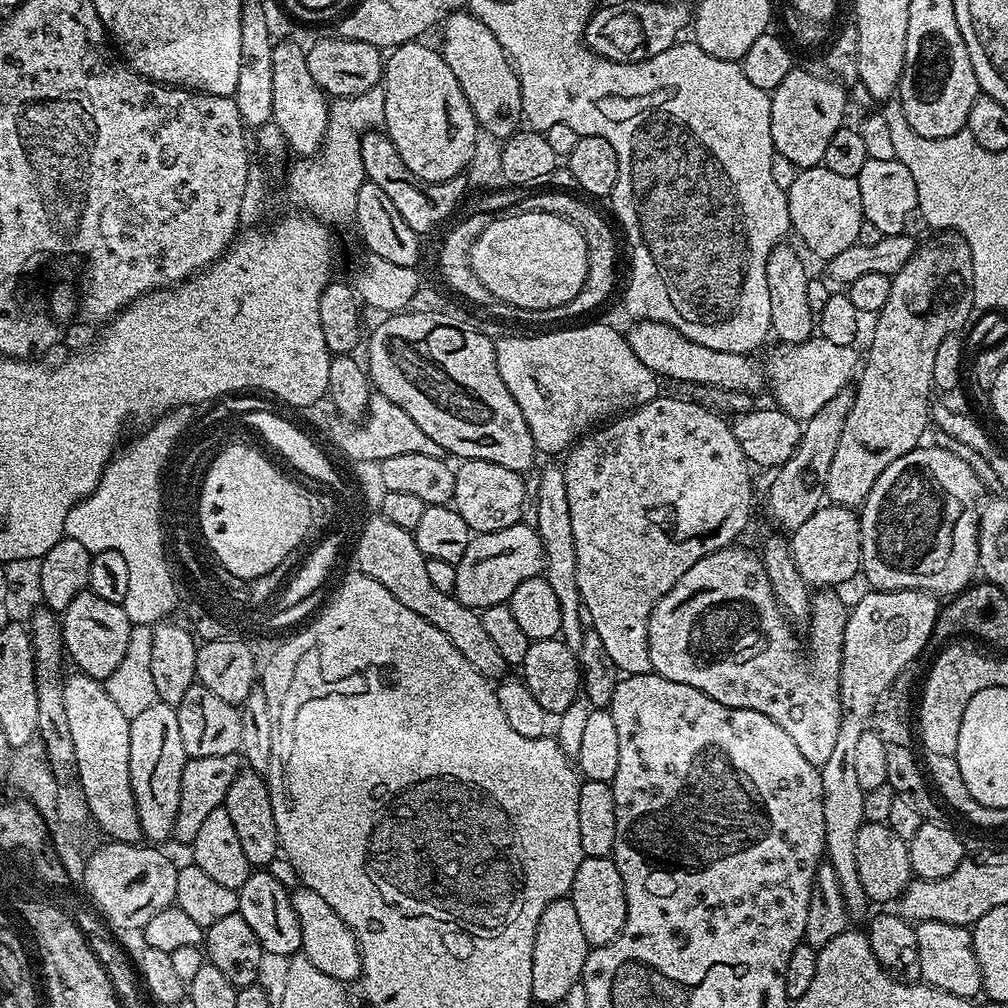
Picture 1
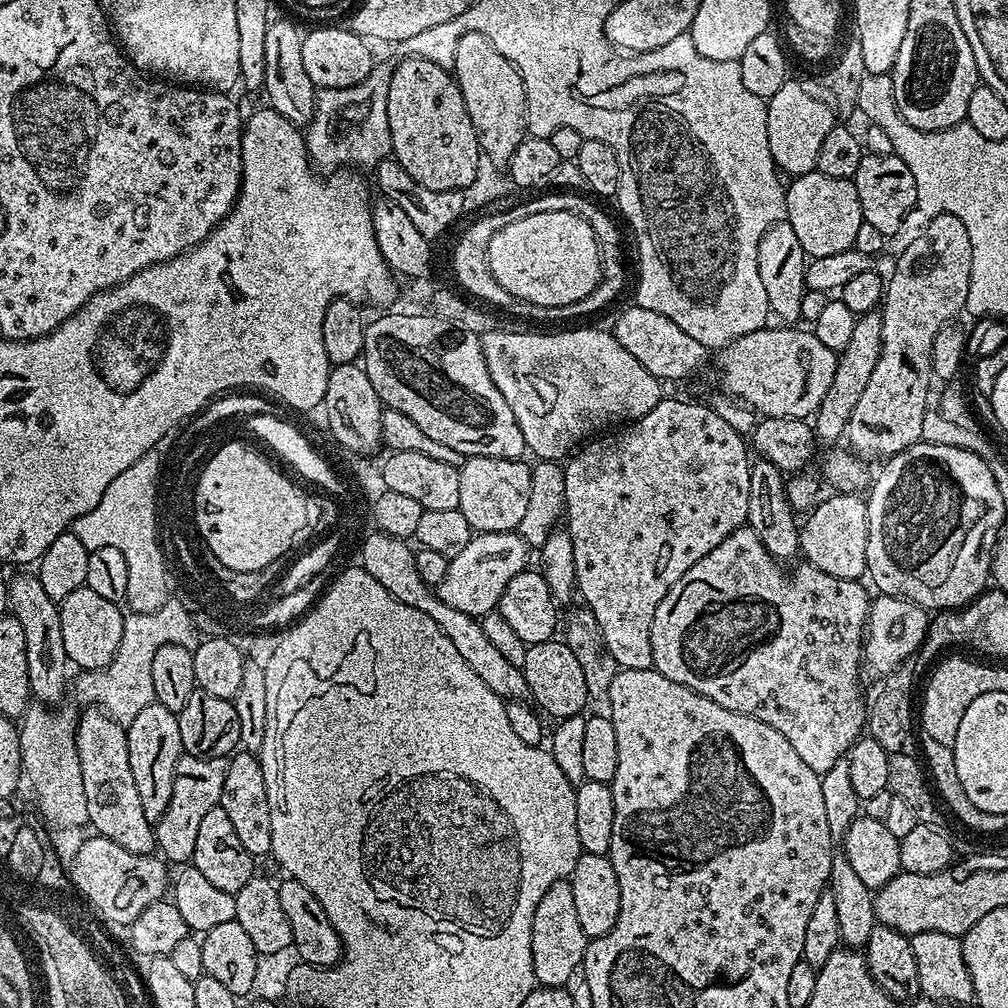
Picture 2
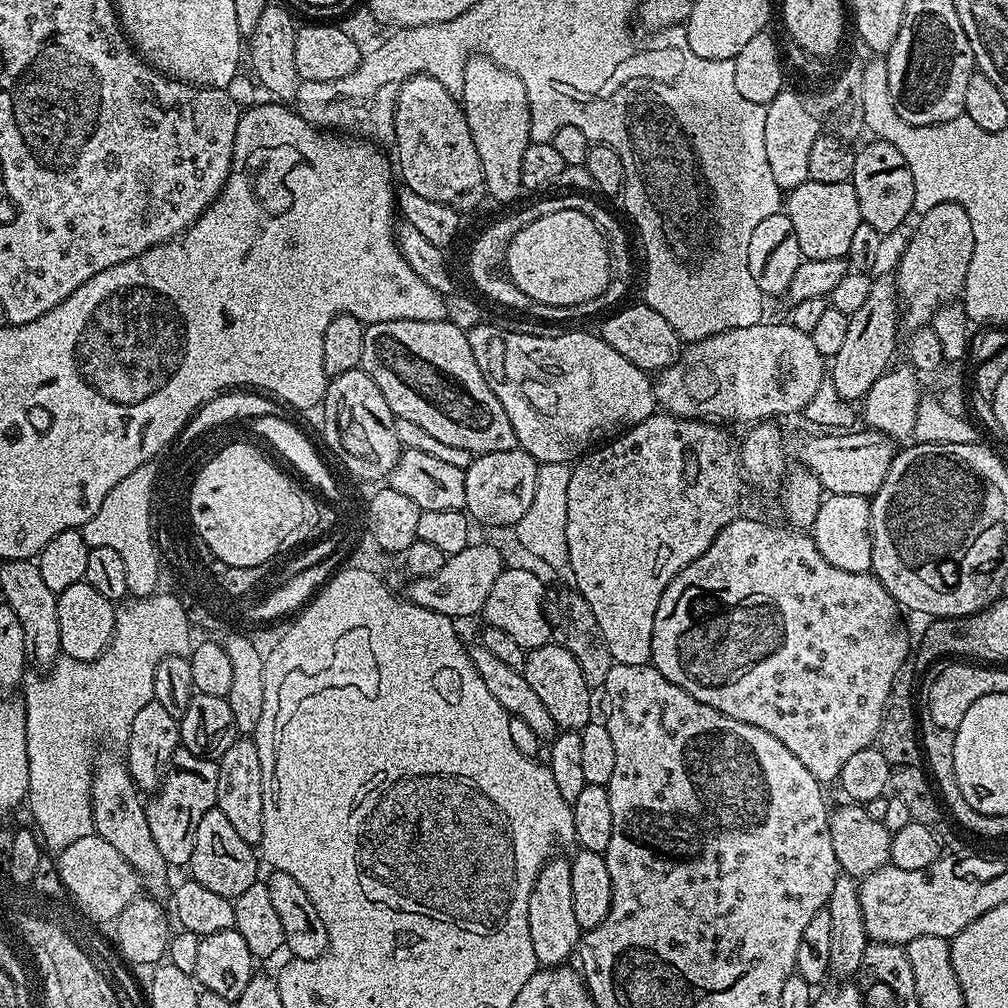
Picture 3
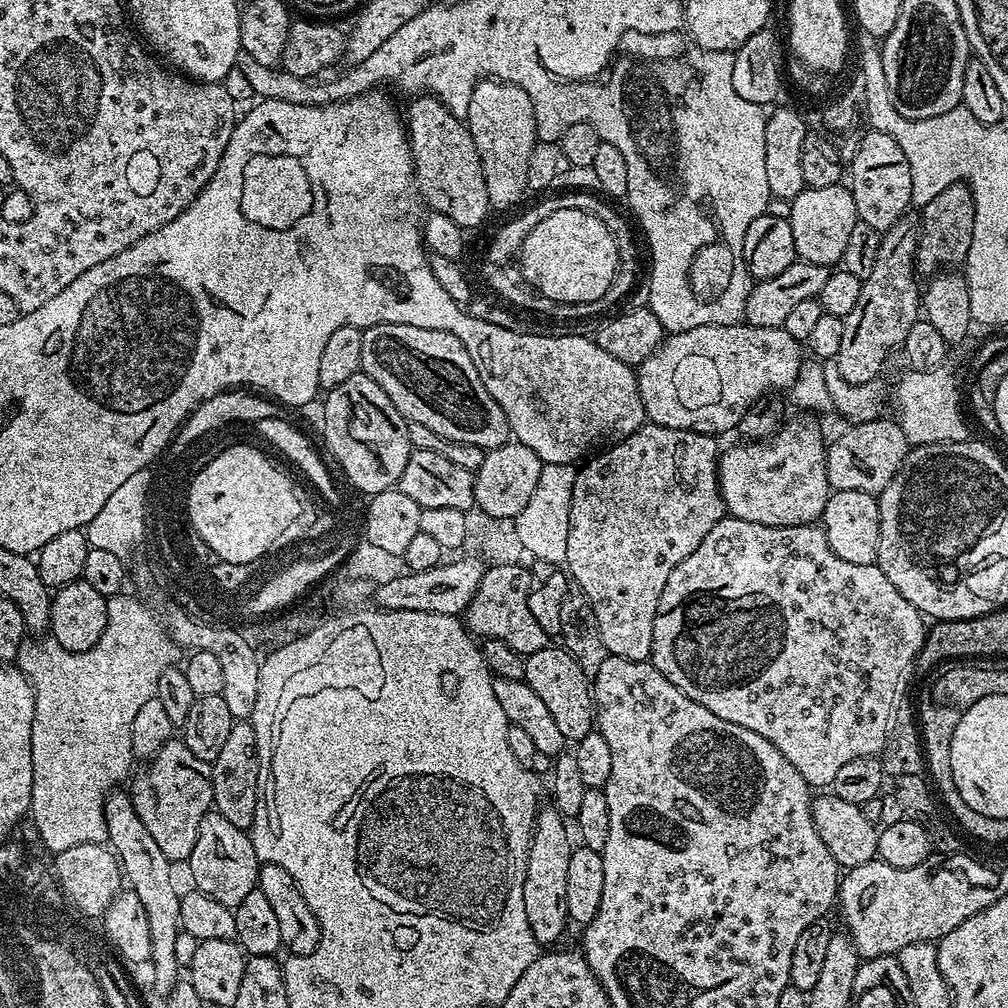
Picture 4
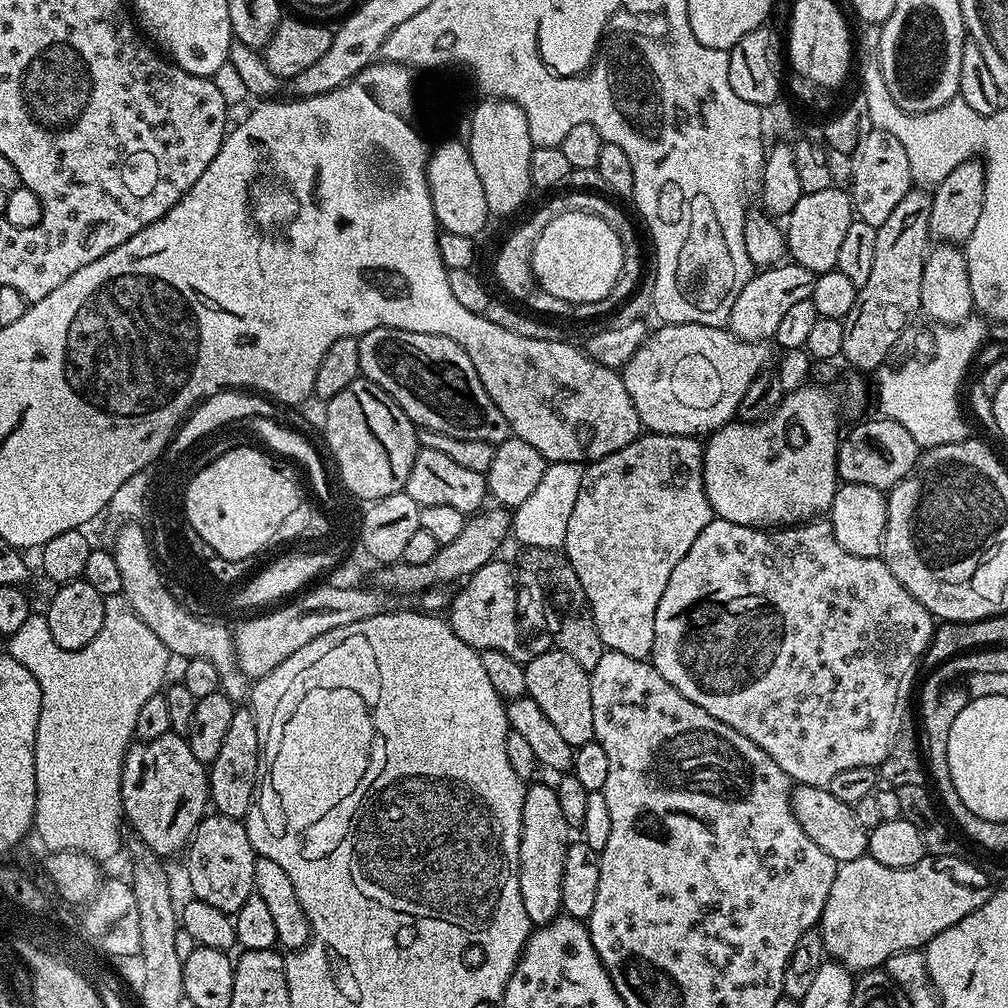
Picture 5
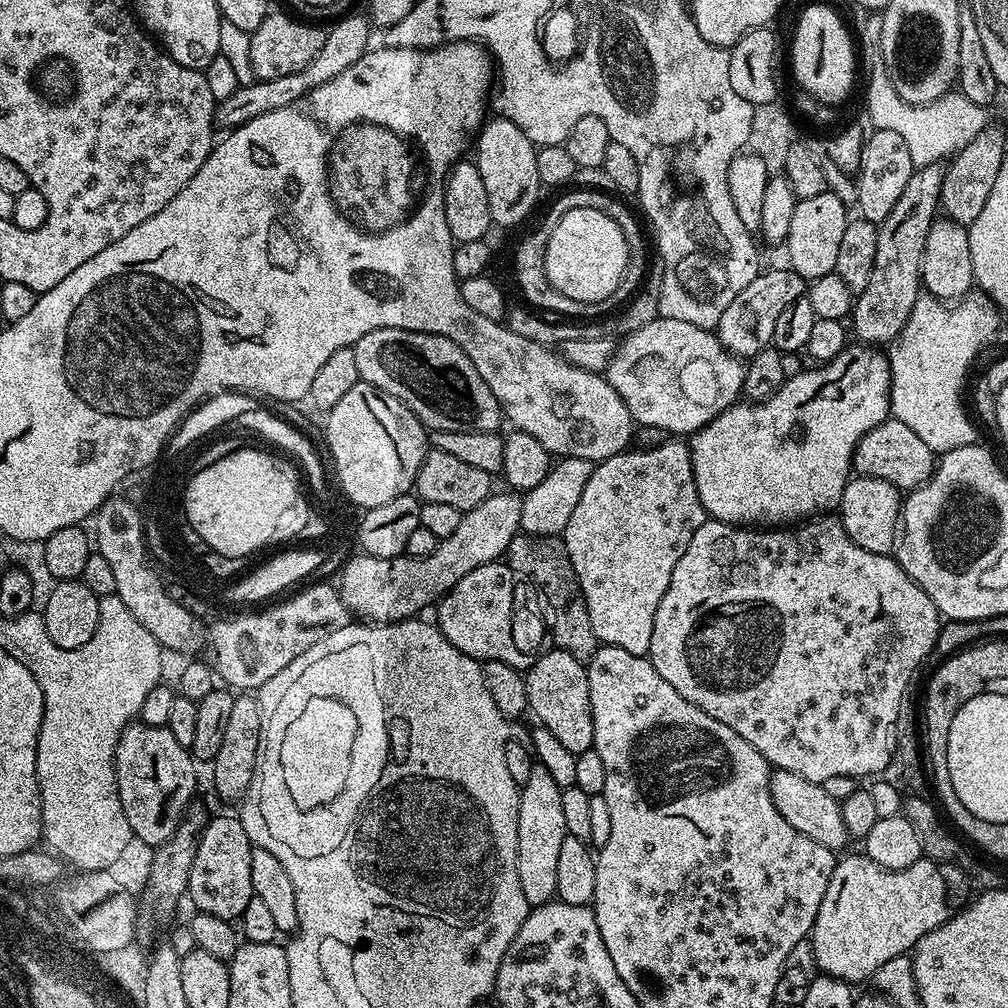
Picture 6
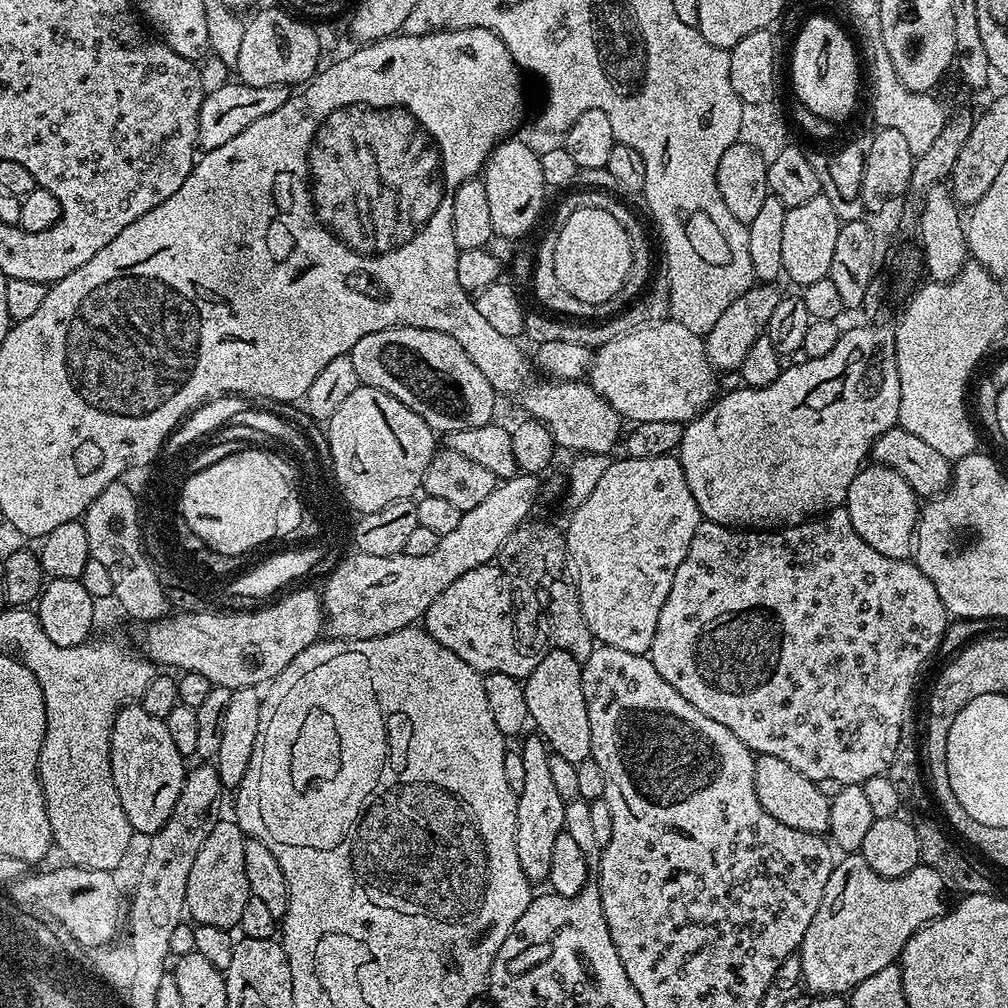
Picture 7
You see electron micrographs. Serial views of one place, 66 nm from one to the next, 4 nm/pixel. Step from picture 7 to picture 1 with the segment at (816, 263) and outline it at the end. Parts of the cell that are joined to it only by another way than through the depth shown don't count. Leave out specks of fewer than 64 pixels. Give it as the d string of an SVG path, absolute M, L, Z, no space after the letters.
M817 166L801 168L795 173L792 185L787 185L788 222L793 233L800 235L800 240L824 262L833 260L842 250L854 246L858 230L864 225L862 193L858 190L855 176L834 174L834 170Z

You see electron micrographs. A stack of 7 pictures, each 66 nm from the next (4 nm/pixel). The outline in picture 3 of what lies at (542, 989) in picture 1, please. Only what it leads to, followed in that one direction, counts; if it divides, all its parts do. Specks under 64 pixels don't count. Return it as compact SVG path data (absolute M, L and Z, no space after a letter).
M553 855L545 864L534 882L534 890L530 890L530 906L528 907L528 921L530 922L530 942L534 942L534 958L537 965L546 968L555 968L563 965L568 955L577 951L582 935L578 926L578 918L574 918L574 894L570 883L570 870L572 869L569 857L566 855Z

